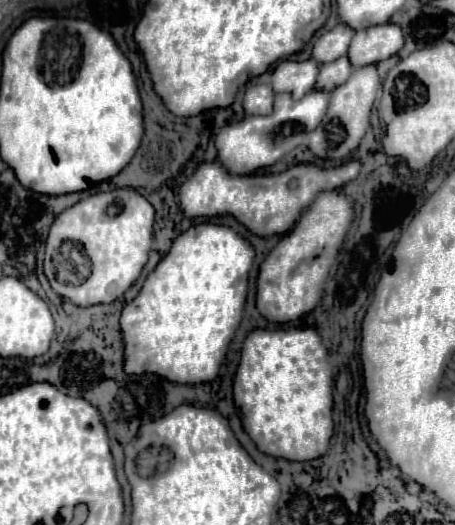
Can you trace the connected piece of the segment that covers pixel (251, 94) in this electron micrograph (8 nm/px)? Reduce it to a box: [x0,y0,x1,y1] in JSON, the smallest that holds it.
[243,85,275,115]

